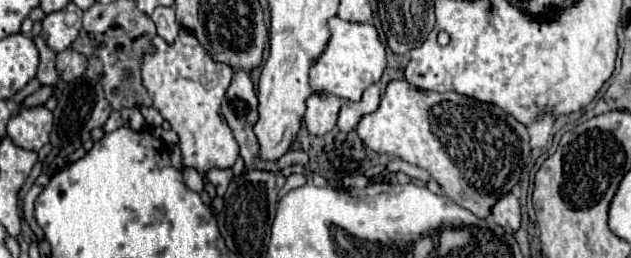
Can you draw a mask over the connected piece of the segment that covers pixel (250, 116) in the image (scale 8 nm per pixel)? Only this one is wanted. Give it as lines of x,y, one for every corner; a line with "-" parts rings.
236,71
232,77
232,83
226,91
226,97
222,101
222,115
228,121
234,139
240,145
240,155
246,161
248,169
268,169
274,173
280,173
276,169
276,163
260,161
256,159
258,153
258,141
254,137
252,125
258,119
258,99
254,93
252,79
248,71

